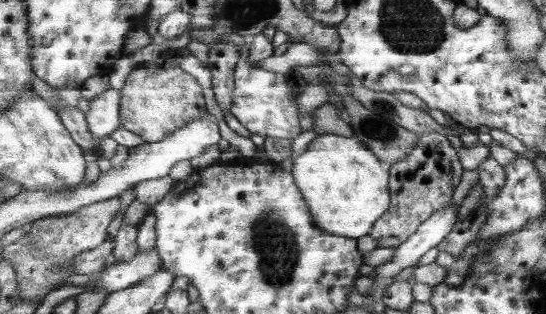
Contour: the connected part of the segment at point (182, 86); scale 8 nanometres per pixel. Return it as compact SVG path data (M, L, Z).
M156 63L137 66L128 76L122 92L122 126L149 143L165 140L173 131L203 117L206 112L203 88L179 65L162 68Z

